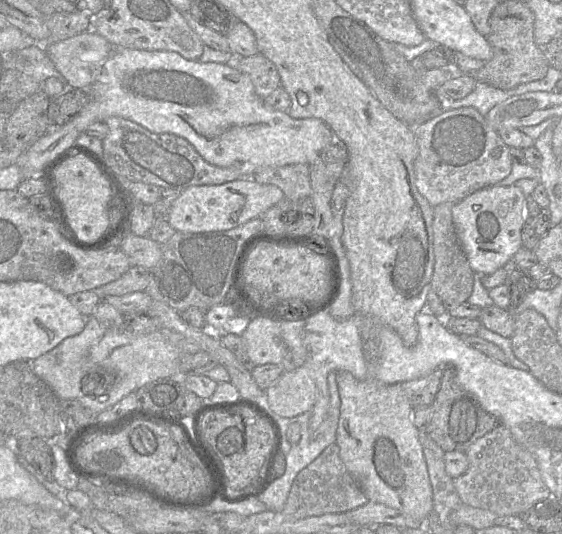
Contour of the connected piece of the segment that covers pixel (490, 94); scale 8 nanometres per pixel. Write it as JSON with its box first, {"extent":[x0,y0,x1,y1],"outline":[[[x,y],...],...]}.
{"extent":[443,82,516,116],"outline":[[[477,82],[473,91],[460,100],[444,100],[443,112],[461,107],[473,107],[485,116],[495,105],[516,95],[516,87],[502,90],[485,82]]]}

